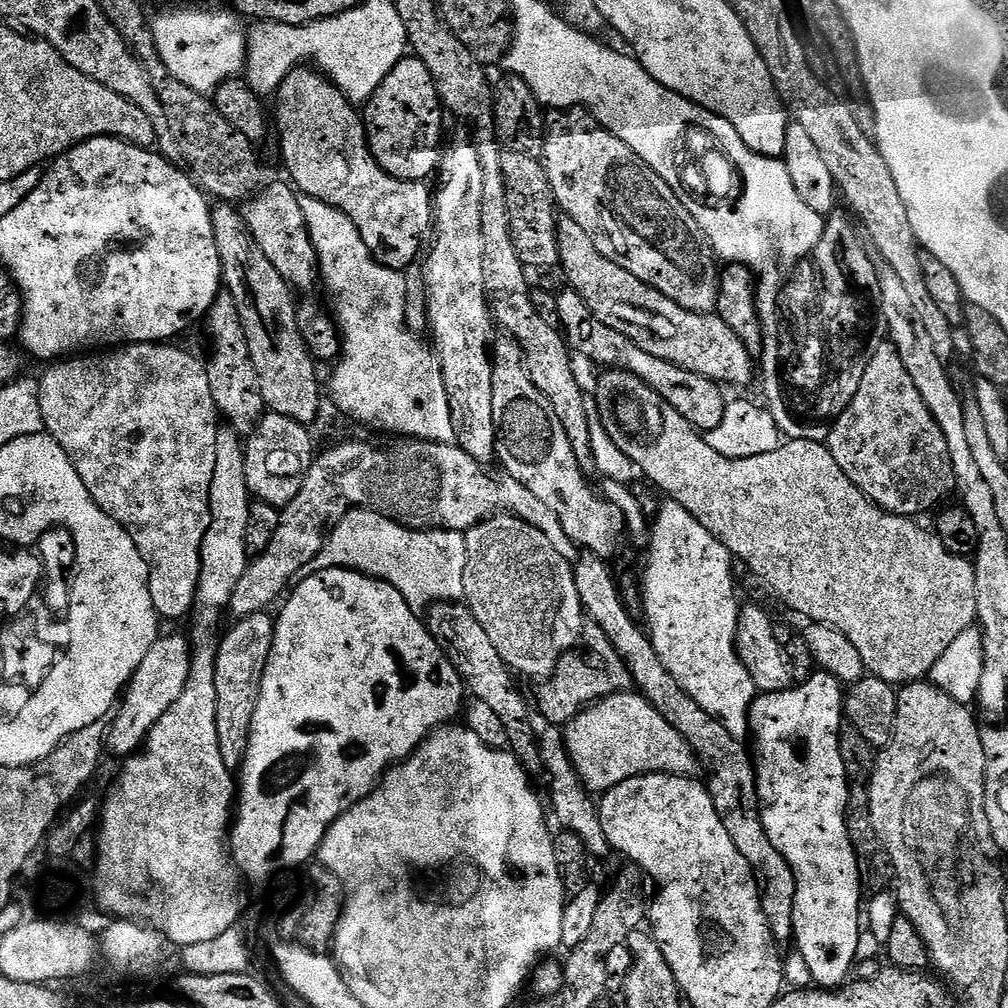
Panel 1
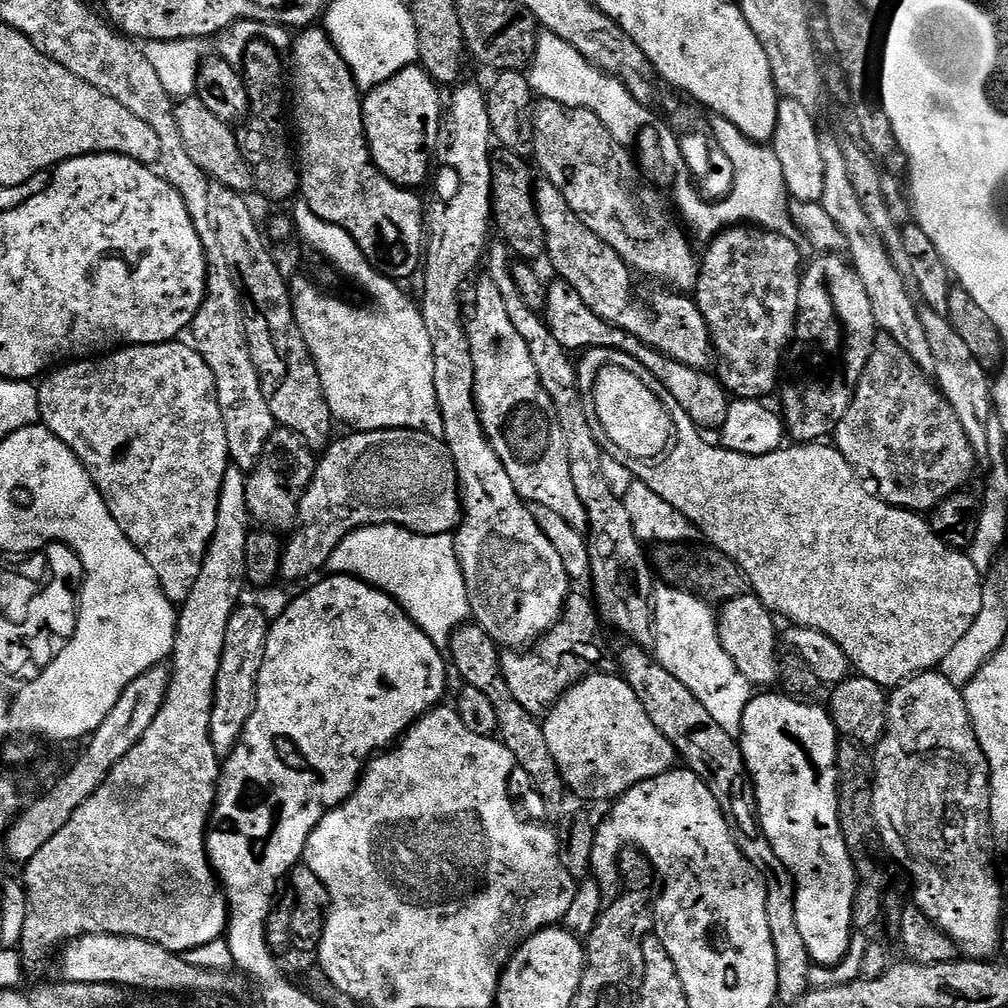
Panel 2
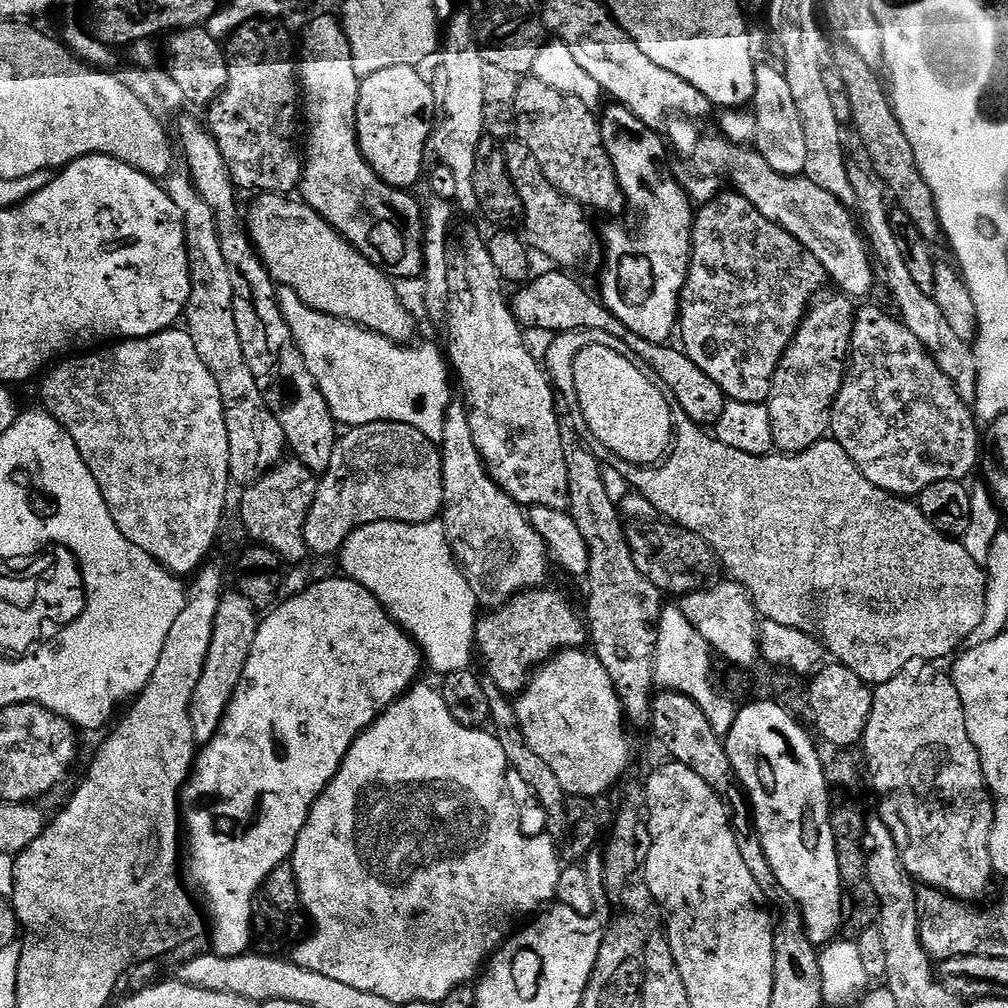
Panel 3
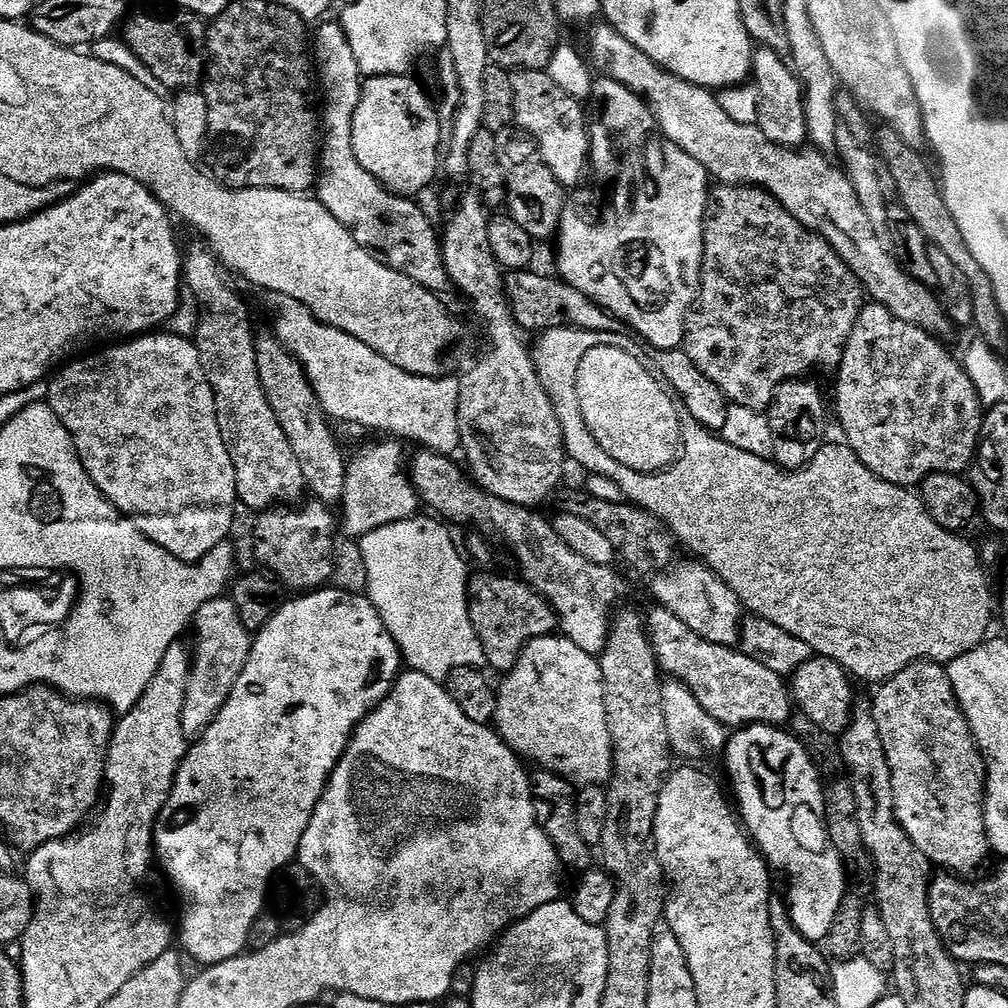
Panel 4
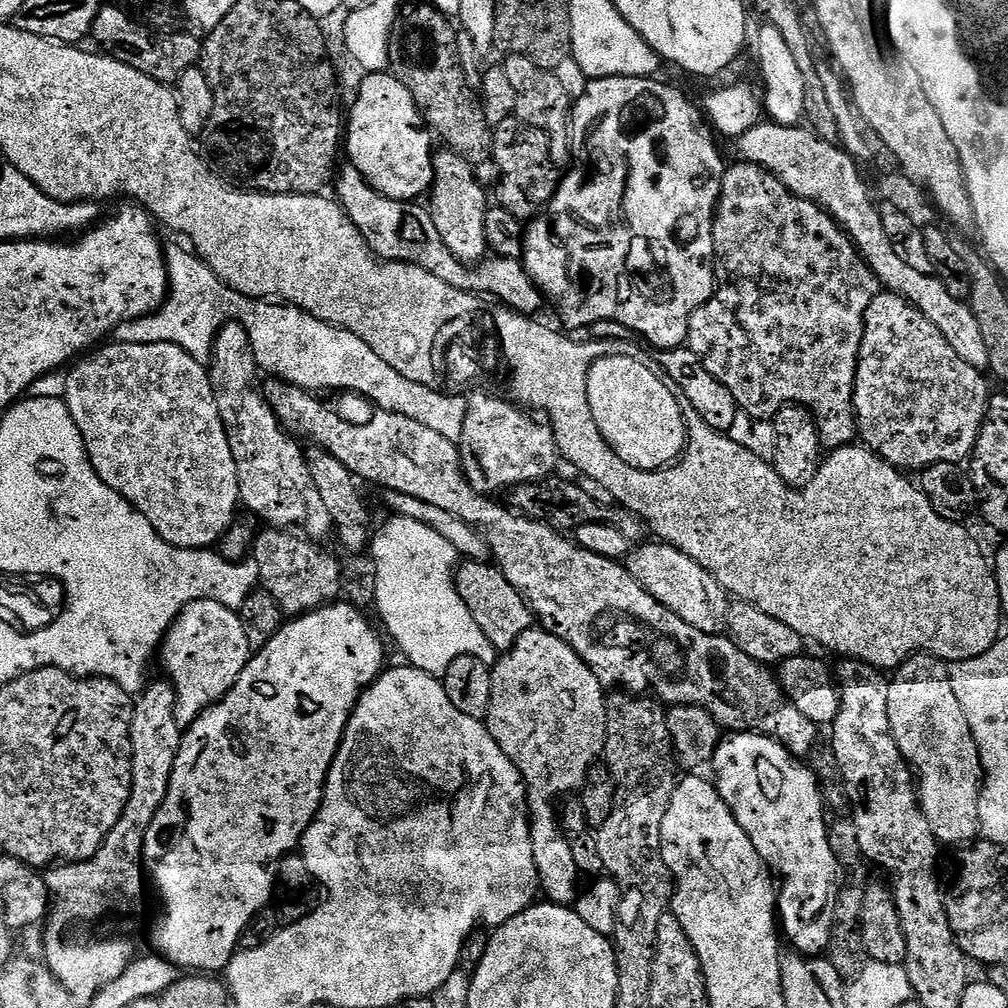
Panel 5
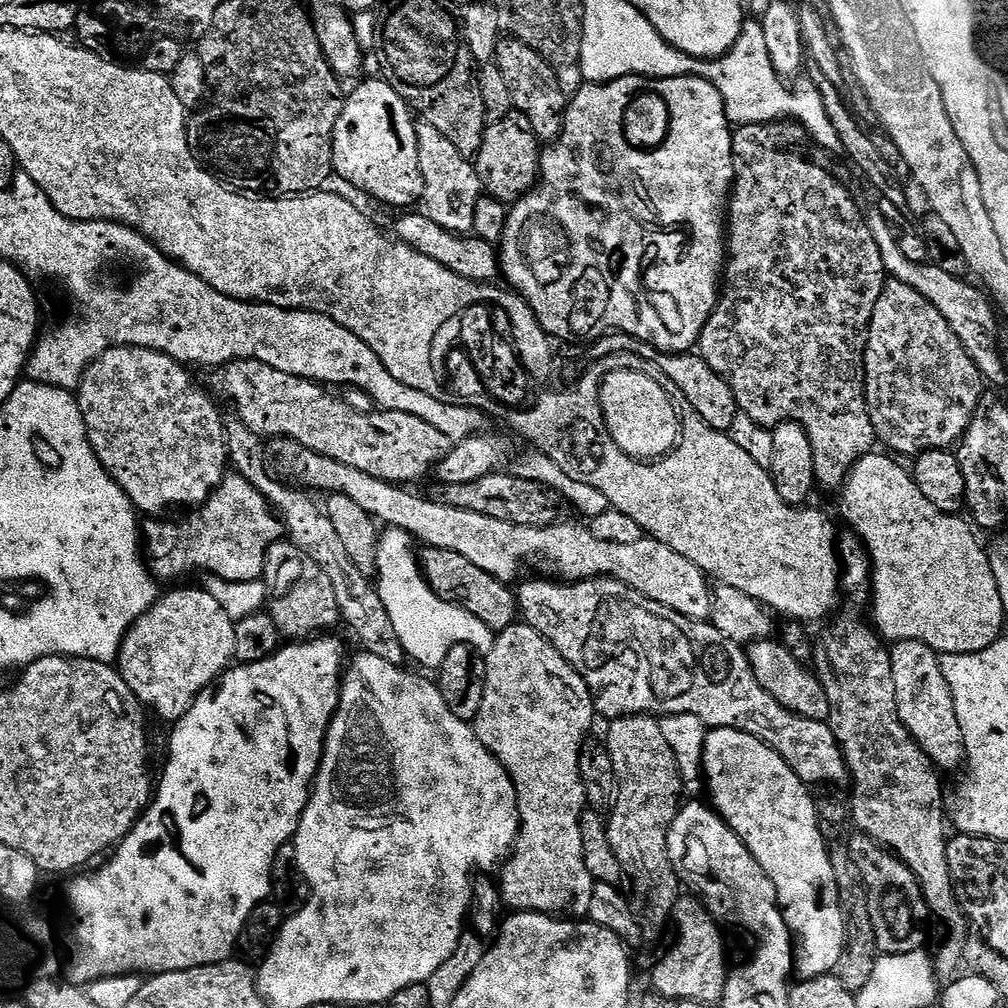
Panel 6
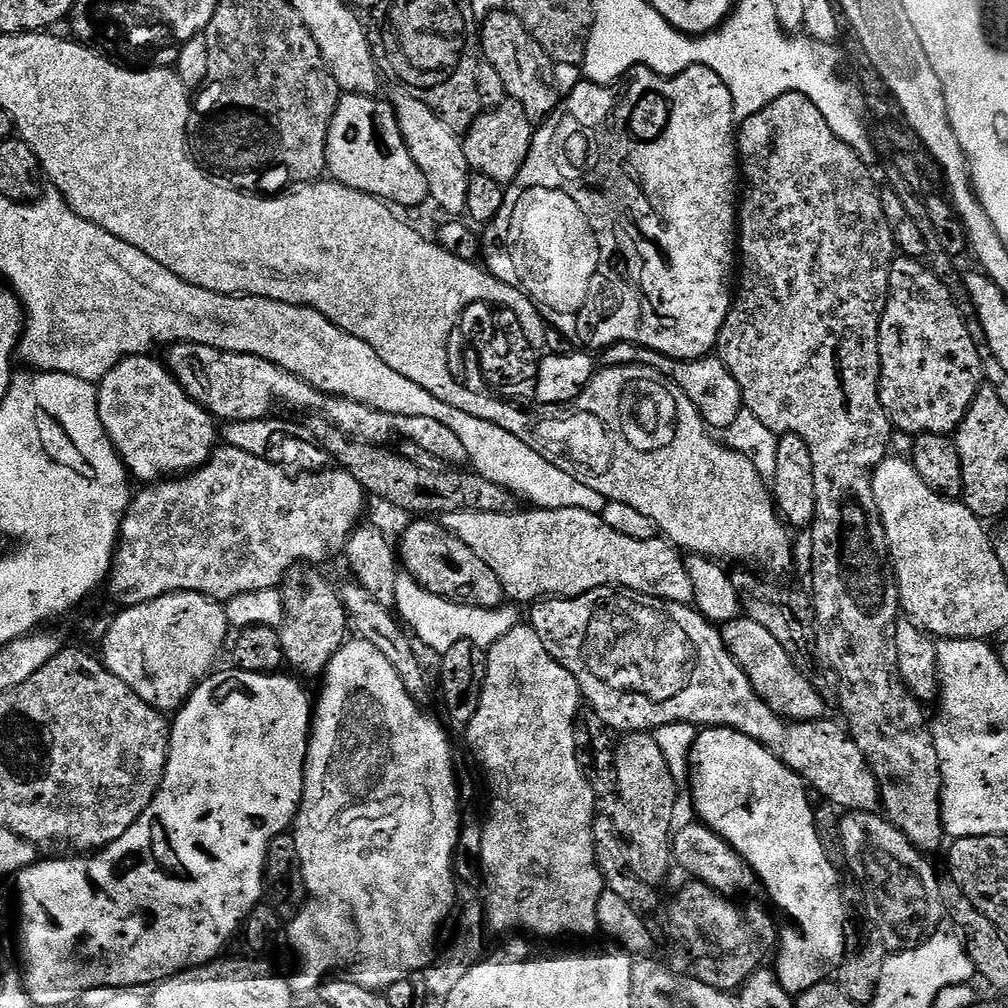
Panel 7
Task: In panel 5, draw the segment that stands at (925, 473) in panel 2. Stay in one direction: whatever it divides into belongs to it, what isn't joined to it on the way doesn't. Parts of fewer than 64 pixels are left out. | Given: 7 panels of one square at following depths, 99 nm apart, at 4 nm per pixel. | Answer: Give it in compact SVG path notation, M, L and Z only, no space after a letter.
M880 290L873 295L868 308L864 312L864 333L860 335L860 354L856 357L856 382L852 385L852 410L856 413L856 431L863 447L869 452L876 453L887 464L901 470L919 470L928 468L931 464L959 465L960 459L969 457L975 444L975 436L983 423L983 416L988 407L990 391L984 385L984 380L979 376L977 365L968 364L946 342L946 338L932 323L920 313L919 308L913 308L902 296L895 292Z

